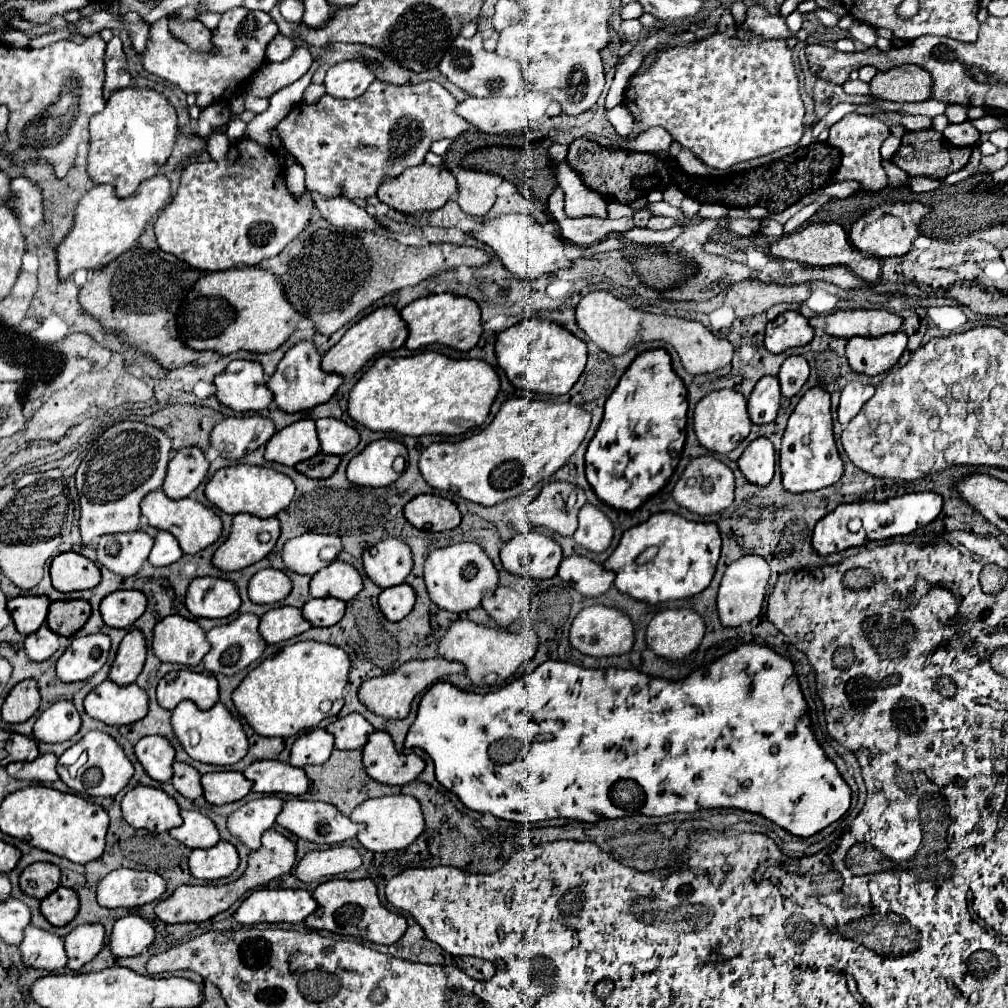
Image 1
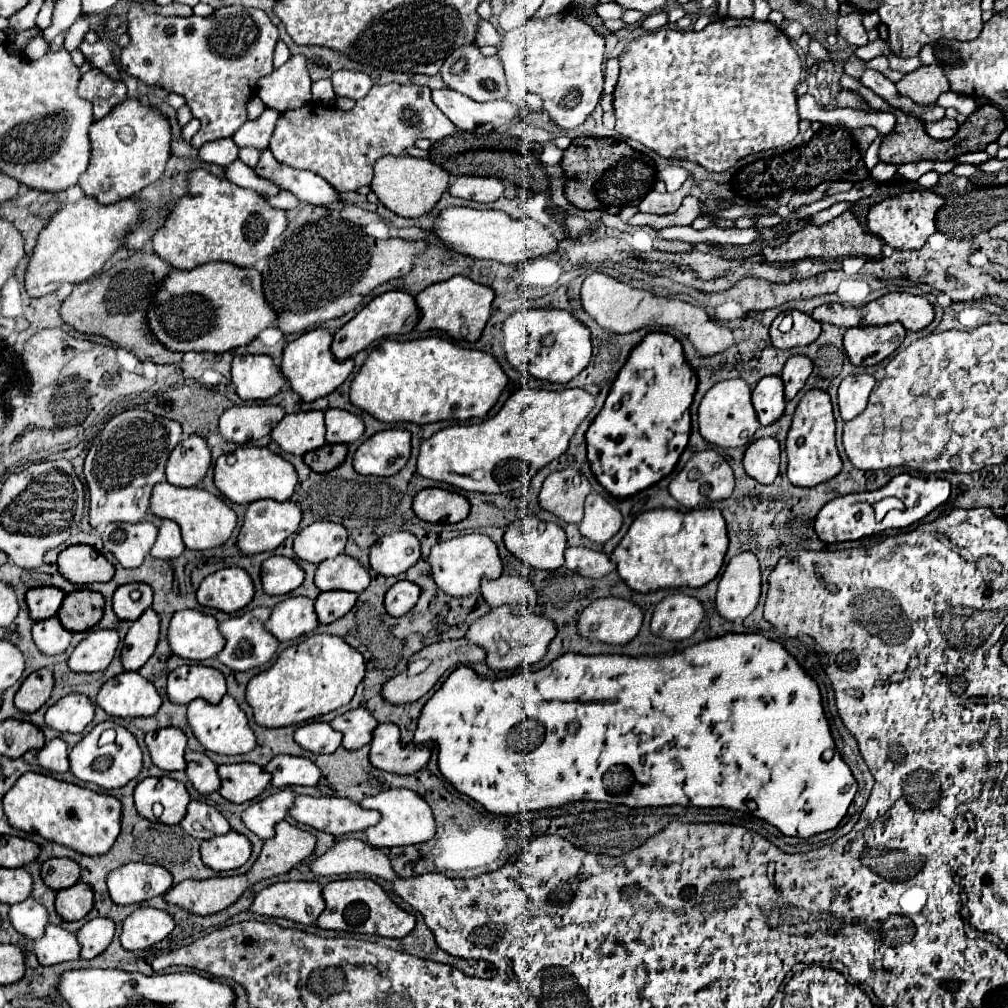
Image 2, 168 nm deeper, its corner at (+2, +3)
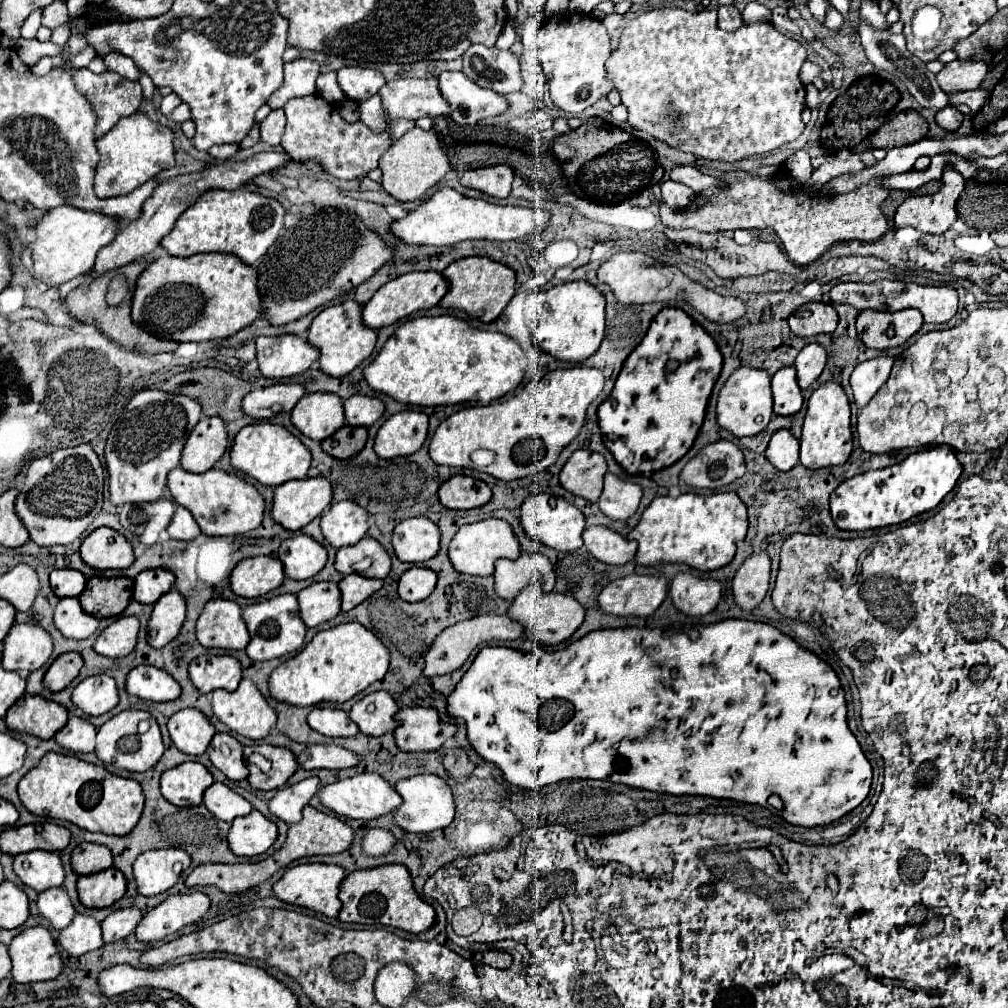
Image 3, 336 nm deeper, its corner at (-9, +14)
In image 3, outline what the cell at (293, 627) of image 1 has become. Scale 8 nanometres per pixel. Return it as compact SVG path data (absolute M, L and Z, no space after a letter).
M315 582L297 594L303 622L319 626L321 622L333 620L341 612L341 594L335 582Z

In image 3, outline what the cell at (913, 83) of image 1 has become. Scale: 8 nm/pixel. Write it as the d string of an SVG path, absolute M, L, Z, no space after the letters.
M955 60L945 64L945 68L937 74L939 86L947 94L955 94L961 90L975 90L981 86L983 78L987 76L989 66L981 60Z

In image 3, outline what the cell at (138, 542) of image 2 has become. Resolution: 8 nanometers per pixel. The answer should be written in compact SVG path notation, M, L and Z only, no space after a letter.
M165 498L135 506L125 504L119 512L121 526L133 532L147 546L159 540L159 534L167 528L173 514L175 514L175 504Z

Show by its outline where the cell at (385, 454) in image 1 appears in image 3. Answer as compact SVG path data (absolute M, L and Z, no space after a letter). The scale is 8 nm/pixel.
M405 410L391 416L375 436L375 452L379 458L409 456L417 452L429 430L429 416L421 410Z

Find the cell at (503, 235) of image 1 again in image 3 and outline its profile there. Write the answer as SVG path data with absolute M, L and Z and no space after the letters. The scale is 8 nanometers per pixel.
M439 188L429 200L425 200L415 210L407 212L405 218L391 222L391 232L413 246L453 246L463 240L517 240L527 238L537 228L543 228L549 222L547 212L537 212L521 206L499 206L479 198L467 198L453 188Z

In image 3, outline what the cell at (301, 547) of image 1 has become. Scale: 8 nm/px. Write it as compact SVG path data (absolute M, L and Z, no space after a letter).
M343 500L335 502L323 516L321 516L321 530L325 538L335 546L351 546L357 544L369 530L369 514L363 506Z

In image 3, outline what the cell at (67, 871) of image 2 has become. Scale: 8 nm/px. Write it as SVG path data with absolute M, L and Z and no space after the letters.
M83 842L73 850L71 866L75 874L81 874L81 876L95 874L113 866L113 854L111 850L107 850L107 846Z

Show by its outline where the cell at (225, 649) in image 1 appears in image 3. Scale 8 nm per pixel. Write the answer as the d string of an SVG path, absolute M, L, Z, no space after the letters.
M279 594L271 600L251 604L243 610L243 618L245 618L249 634L251 634L251 642L245 648L245 652L251 660L257 660L257 662L273 660L273 658L279 658L283 654L297 652L303 646L307 626L303 624L303 620L299 616L297 594Z

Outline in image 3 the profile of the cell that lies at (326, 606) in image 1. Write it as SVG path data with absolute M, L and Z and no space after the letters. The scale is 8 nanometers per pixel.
M349 574L339 582L341 588L341 610L347 612L367 600L383 586L383 580L377 578L363 578L363 574Z

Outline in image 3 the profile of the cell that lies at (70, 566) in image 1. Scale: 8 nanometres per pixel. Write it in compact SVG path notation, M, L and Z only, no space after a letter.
M113 528L93 530L81 544L81 558L97 570L131 566L135 560L131 542Z

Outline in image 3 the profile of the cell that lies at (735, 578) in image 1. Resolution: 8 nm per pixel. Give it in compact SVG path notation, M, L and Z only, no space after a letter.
M753 552L733 578L735 602L745 610L753 610L755 606L759 606L769 588L769 574L769 556L765 552Z

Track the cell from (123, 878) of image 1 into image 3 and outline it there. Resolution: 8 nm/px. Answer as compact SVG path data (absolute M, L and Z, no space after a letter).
M159 848L143 852L135 864L137 890L143 896L155 896L167 892L177 884L181 874L191 866L191 856L179 848Z

